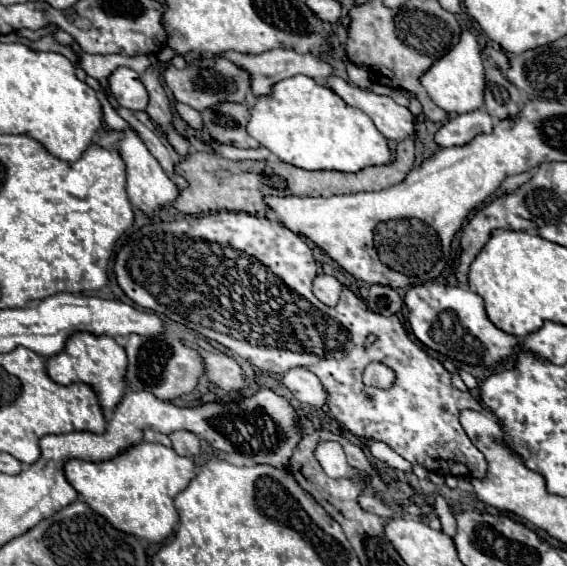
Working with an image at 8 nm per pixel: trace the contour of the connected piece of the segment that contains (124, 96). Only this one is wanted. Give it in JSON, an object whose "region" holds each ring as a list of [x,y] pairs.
{"region":[[[120,67],[110,75],[110,91],[122,107],[144,111],[148,105],[148,91],[140,75],[130,67]]]}

